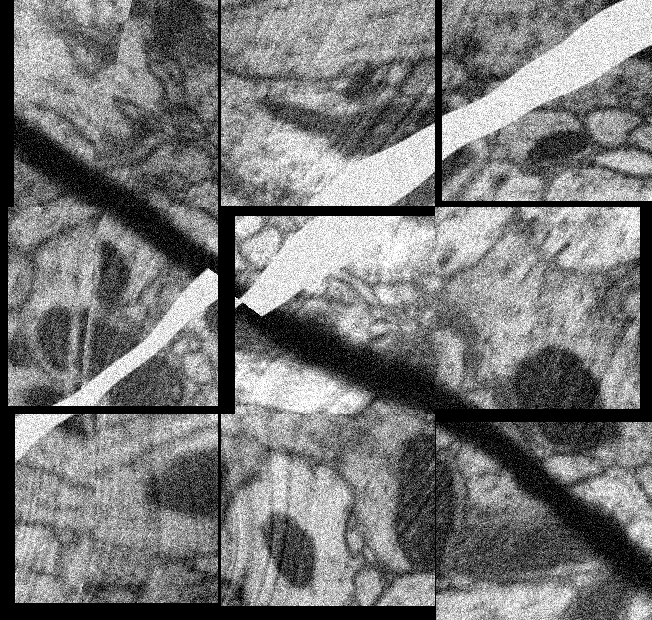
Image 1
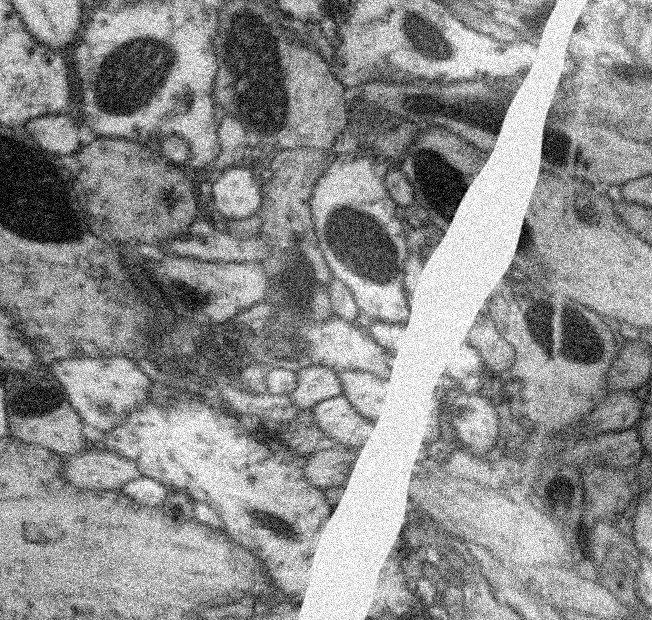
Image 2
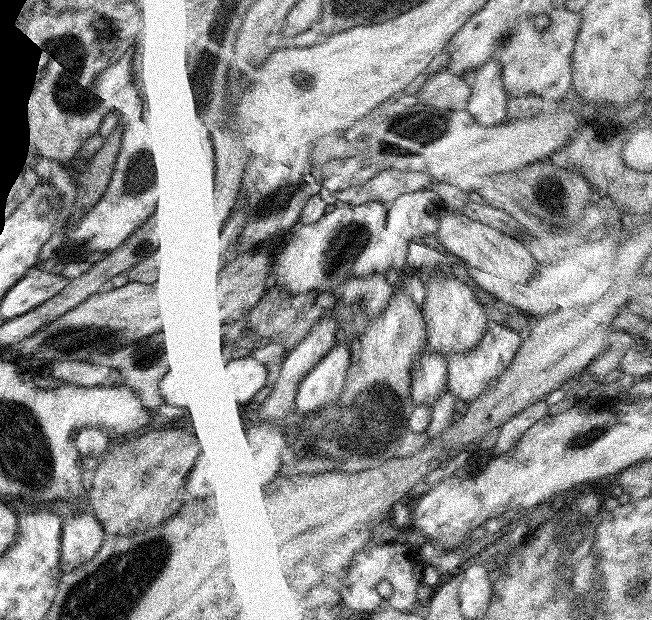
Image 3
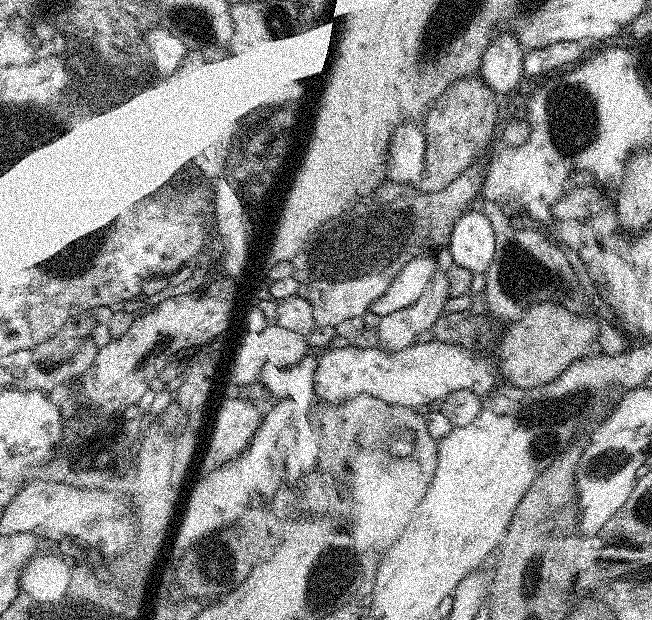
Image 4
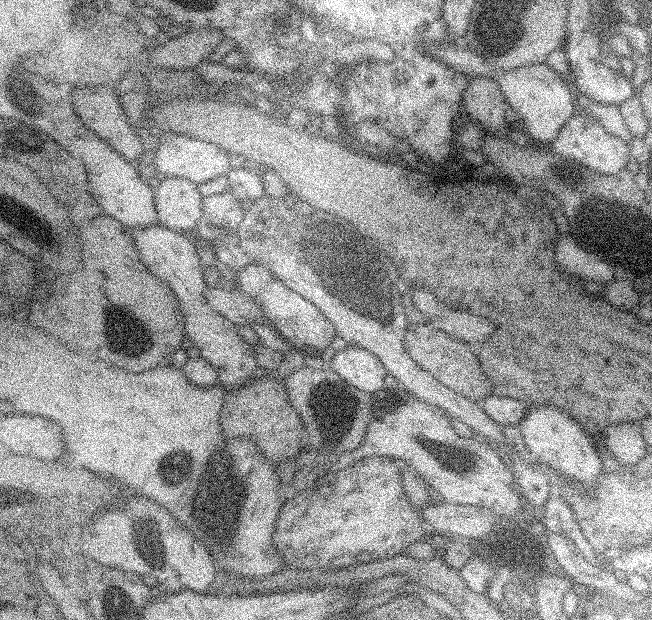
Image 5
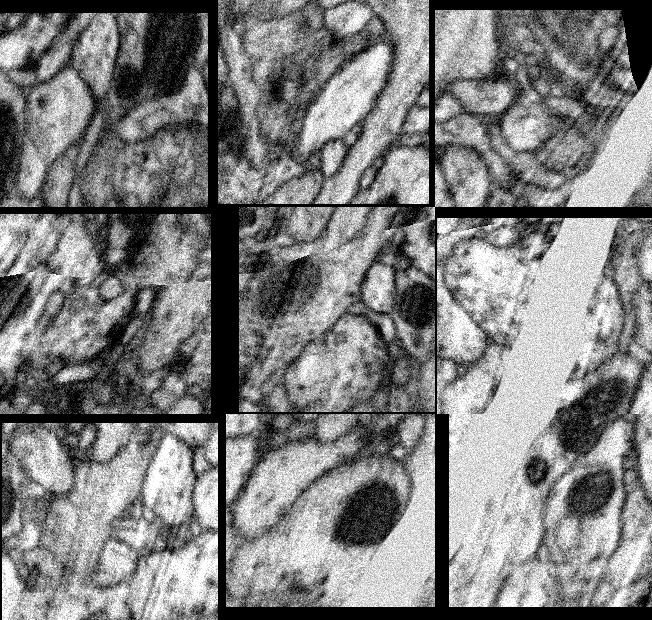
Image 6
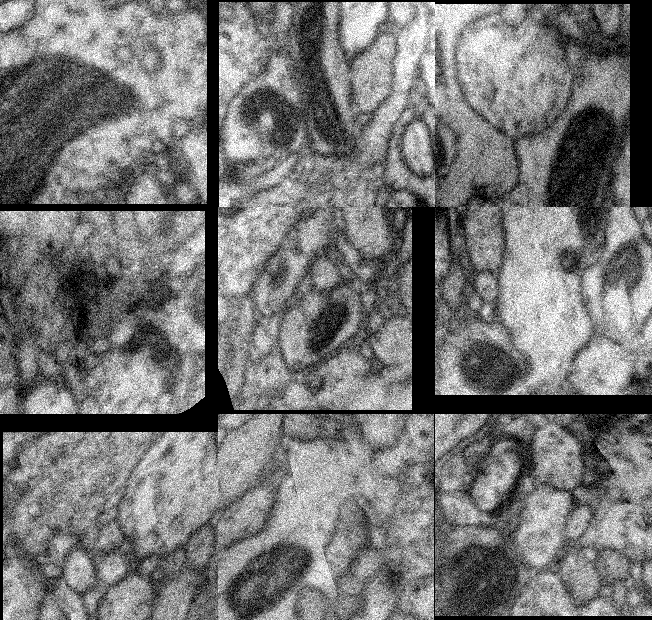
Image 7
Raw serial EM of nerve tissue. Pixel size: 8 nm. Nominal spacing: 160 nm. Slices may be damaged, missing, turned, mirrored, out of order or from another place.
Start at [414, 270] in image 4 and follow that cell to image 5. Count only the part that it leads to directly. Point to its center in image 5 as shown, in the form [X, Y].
[298, 321]

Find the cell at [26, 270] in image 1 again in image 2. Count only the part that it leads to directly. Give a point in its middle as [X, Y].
[632, 366]

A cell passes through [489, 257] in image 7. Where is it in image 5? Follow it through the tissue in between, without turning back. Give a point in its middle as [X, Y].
[265, 408]

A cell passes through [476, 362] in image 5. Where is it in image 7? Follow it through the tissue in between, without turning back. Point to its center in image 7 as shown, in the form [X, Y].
[370, 74]

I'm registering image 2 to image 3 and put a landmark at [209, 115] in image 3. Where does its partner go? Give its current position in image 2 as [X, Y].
[486, 104]

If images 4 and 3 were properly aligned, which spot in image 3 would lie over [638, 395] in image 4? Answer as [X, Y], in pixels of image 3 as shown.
[112, 233]

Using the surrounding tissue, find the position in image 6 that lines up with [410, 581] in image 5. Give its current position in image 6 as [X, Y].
[645, 269]

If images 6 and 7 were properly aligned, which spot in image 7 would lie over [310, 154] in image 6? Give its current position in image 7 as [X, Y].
[371, 6]

